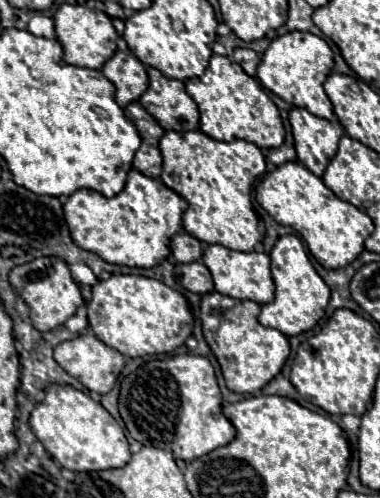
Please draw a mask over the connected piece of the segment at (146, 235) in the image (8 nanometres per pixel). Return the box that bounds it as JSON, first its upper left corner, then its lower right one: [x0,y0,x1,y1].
[63,169,187,267]

